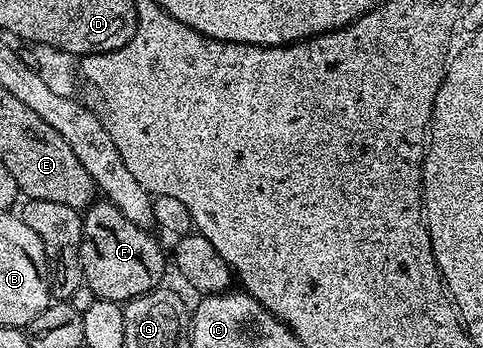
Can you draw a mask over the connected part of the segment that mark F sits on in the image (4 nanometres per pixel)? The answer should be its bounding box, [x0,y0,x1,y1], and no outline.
[79,199,169,303]

